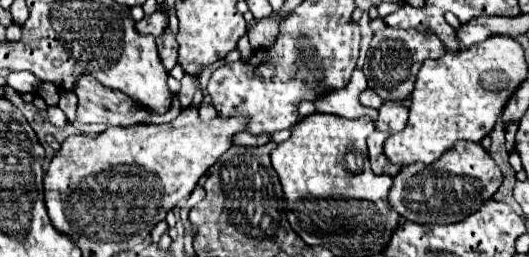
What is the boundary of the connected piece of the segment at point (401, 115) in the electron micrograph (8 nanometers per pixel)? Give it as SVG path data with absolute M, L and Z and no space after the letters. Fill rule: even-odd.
M385 101L383 107L379 109L379 119L375 121L375 127L379 131L387 131L389 135L399 133L407 125L407 107L405 103L393 103Z

